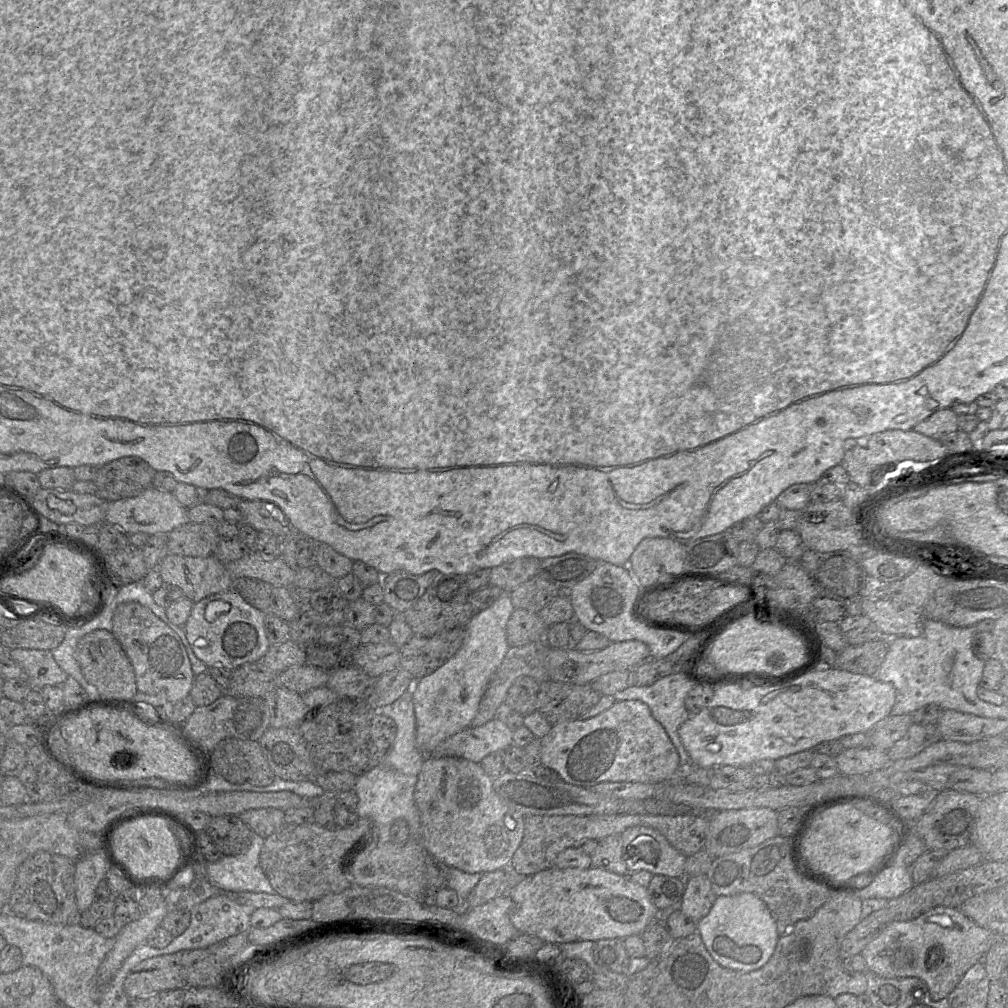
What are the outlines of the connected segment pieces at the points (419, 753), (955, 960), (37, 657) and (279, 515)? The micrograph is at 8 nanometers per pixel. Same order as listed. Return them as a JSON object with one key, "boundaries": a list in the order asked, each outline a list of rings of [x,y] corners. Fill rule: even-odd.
{"boundaries":[[[[411,691],[378,709],[391,718],[397,728],[385,764],[400,773],[418,776],[427,754],[416,744],[417,723]]],[[[935,907],[912,920],[888,924],[863,949],[861,955],[868,972],[883,978],[919,978],[926,984],[932,1000],[940,1001],[948,998],[967,970],[981,962],[996,941],[997,935],[994,932],[976,924],[959,907]]],[[[17,648],[10,651],[10,657],[23,669],[24,677],[33,689],[62,686],[68,678],[55,661],[52,651]]],[[[240,500],[237,506],[242,522],[258,532],[285,535],[292,528],[284,514],[274,505],[259,500]]]]}

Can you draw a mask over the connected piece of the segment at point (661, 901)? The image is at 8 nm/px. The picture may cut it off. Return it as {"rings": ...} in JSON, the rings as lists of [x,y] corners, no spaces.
{"rings":[[[654,875],[646,887],[648,895],[659,911],[681,902],[685,891],[685,879]]]}

